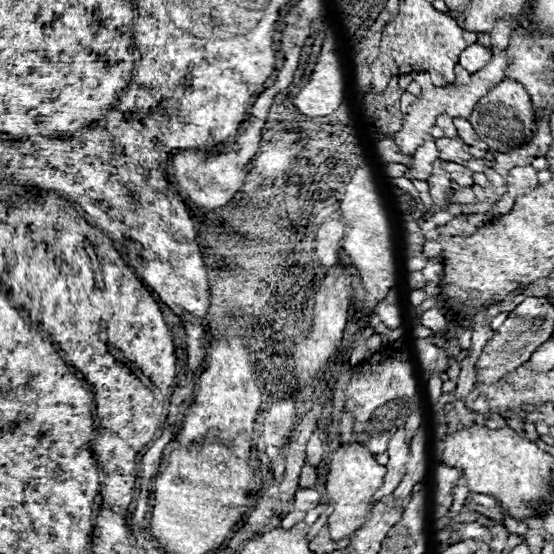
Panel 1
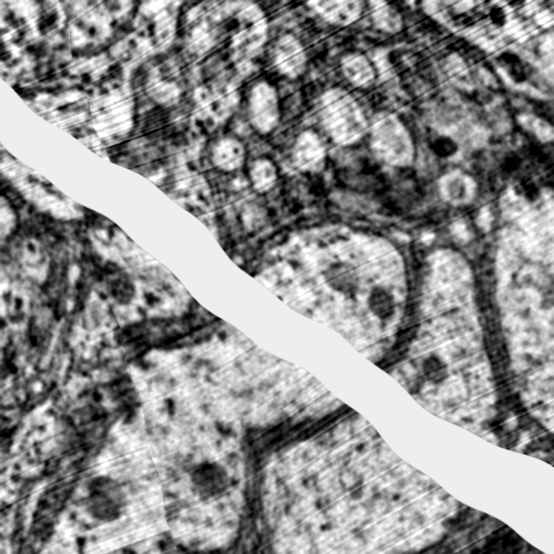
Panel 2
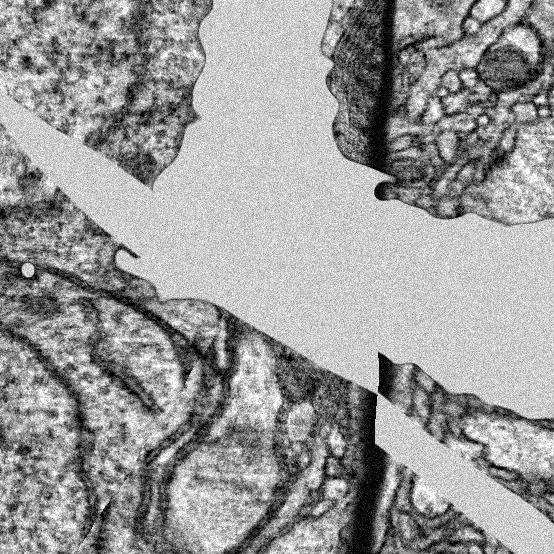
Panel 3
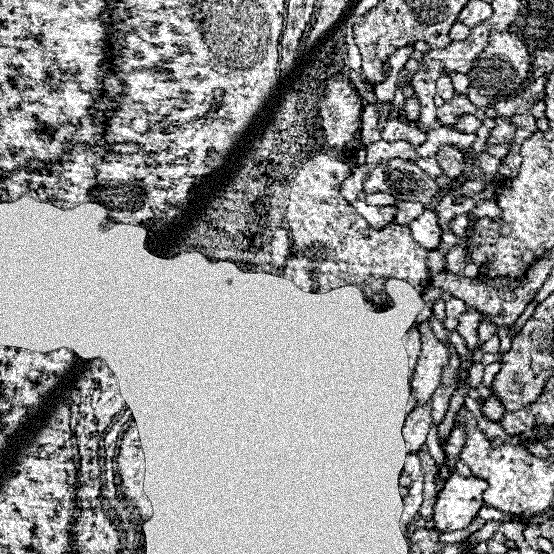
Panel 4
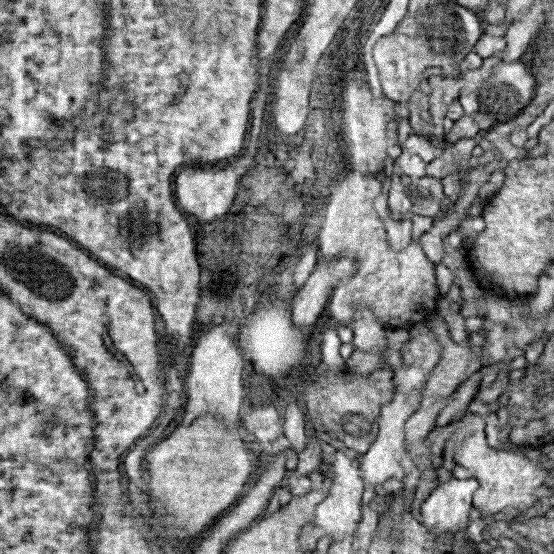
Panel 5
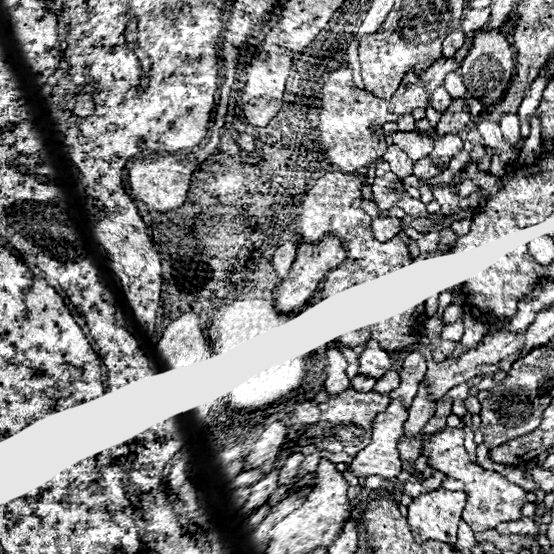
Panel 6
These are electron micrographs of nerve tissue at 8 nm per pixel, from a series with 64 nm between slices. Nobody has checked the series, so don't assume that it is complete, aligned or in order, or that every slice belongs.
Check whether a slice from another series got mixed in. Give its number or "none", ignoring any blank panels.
2

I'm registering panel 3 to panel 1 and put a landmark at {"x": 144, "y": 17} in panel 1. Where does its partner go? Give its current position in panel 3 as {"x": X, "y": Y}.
{"x": 160, "y": 11}

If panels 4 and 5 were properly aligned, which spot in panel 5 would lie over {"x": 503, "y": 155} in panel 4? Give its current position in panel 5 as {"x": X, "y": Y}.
{"x": 489, "y": 173}

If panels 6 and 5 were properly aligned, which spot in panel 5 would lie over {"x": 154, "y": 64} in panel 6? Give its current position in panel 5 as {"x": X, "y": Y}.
{"x": 187, "y": 74}

